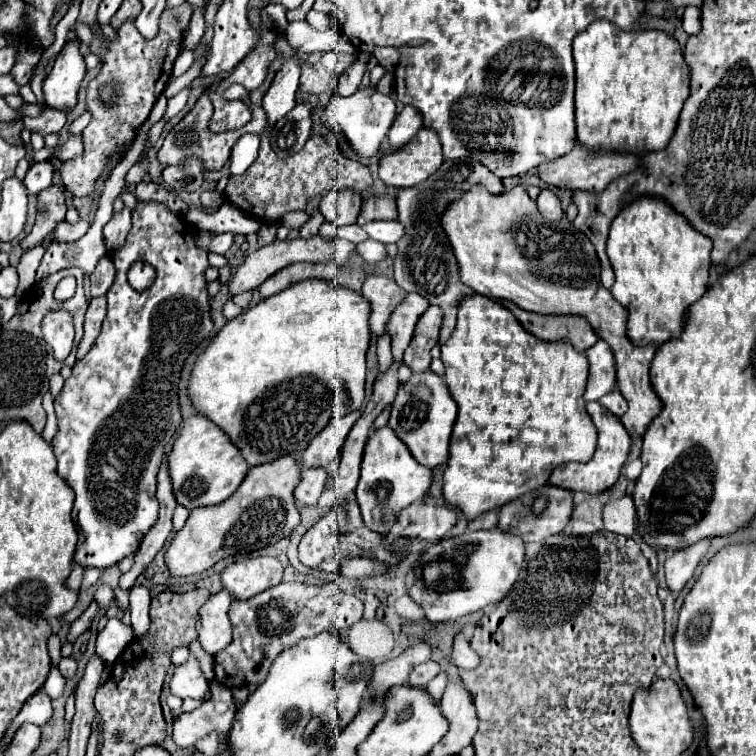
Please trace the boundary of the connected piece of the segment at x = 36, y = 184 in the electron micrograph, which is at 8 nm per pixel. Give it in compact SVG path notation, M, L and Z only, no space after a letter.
M49 161L33 163L31 169L27 171L27 177L23 179L27 191L33 195L39 195L43 189L47 189L51 181L53 181L53 165Z

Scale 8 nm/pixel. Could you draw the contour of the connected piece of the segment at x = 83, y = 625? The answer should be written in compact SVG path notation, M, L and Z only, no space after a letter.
M91 603L89 605L89 609L71 625L71 629L69 629L69 635L67 635L67 641L69 643L73 643L81 633L85 633L87 629L89 629L89 625L91 625L91 621L93 621L93 617L95 617L95 613L97 613L97 603Z

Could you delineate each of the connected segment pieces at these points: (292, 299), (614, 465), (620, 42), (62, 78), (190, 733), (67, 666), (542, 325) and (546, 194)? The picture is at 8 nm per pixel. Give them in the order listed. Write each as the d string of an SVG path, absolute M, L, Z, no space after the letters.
M317 279L299 281L285 291L275 293L269 299L259 301L255 307L247 309L245 313L237 315L235 319L231 319L223 325L223 329L213 337L213 341L205 347L205 351L197 357L197 361L193 365L189 385L187 385L189 401L197 413L201 413L203 417L213 421L217 427L221 427L227 433L231 443L241 451L243 459L251 467L271 463L283 455L297 455L297 453L305 451L305 447L313 439L313 437L309 437L309 429L311 429L311 433L319 433L331 421L333 403L337 399L341 399L343 393L347 393L347 387L351 383L355 383L355 409L359 409L363 405L363 397L365 397L365 353L369 347L369 339L371 339L369 337L369 303L359 293L345 289L345 287L337 287L329 281L317 281Z
M589 401L587 403L587 413L597 429L597 449L595 455L591 457L591 461L587 463L565 463L553 469L549 483L567 491L585 491L591 495L603 493L607 489L611 489L619 477L619 471L629 455L629 433L625 431L625 427L621 425L621 421L617 417L613 417L613 413L605 413L605 409L601 409L601 405L597 405L597 401Z
M595 21L595 25L589 25L583 33L579 33L573 39L573 59L575 59L575 133L577 141L587 151L617 151L617 153L651 153L651 151L663 151L673 135L673 129L677 125L679 113L683 109L683 103L689 97L689 67L683 61L683 53L679 43L663 33L663 31L621 31L609 21Z
M69 41L57 55L51 73L43 81L45 101L51 109L71 111L77 105L77 91L87 73L87 65L79 51L79 41Z
M213 681L211 697L195 711L183 713L173 721L173 741L179 747L193 747L201 737L211 731L229 733L235 717L231 689Z
M73 657L62 658L57 667L59 667L59 671L63 673L65 679L71 679L75 675L75 671L77 671L77 663Z
M501 301L523 325L523 329L541 341L563 341L567 339L577 351L585 351L593 341L597 341L597 333L589 329L589 323L583 317L573 315L539 315L529 313L513 305L511 301Z
M549 187L541 189L541 193L539 193L539 197L537 197L537 209L539 209L539 213L541 213L545 219L549 219L549 221L557 221L557 219L563 217L561 203L559 203L559 199L555 197L555 193L553 193Z

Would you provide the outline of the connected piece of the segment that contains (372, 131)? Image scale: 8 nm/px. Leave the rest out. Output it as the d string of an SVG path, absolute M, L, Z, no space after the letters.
M357 89L349 97L333 95L321 115L321 123L335 129L335 133L341 133L351 145L351 149L361 157L373 157L379 151L379 145L387 137L393 119L395 119L395 101L389 95L383 95L375 89Z

